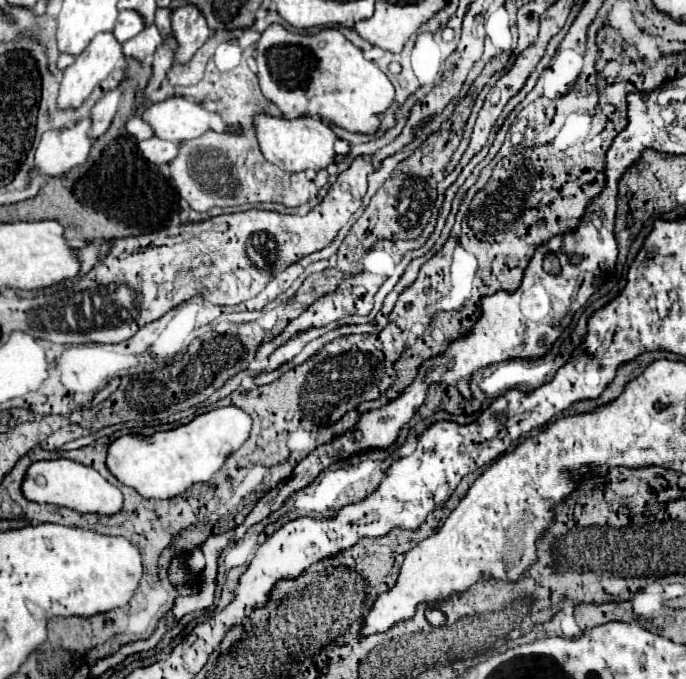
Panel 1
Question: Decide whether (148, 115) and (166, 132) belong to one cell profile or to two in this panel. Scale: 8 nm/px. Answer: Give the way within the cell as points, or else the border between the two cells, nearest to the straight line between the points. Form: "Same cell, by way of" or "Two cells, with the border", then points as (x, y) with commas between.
Same cell, by way of (159, 121)

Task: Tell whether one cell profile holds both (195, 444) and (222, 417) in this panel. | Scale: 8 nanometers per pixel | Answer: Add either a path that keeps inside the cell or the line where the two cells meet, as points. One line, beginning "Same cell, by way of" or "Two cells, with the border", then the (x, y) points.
Same cell, by way of (208, 431)

